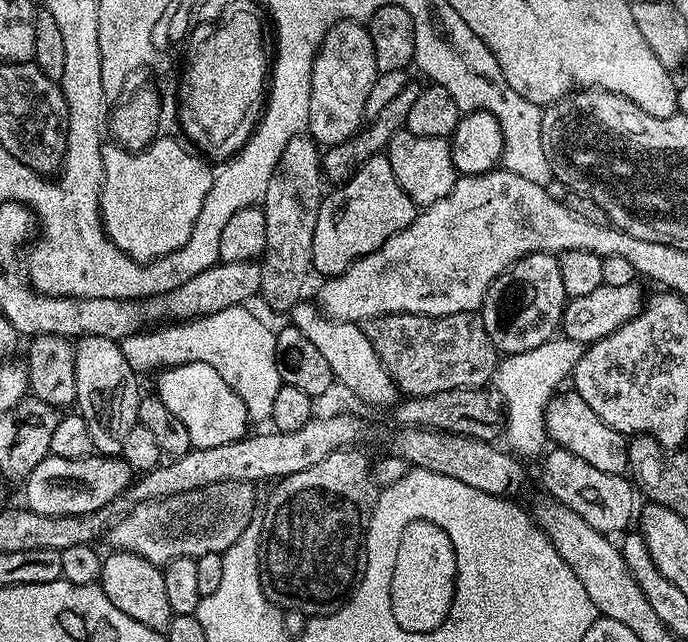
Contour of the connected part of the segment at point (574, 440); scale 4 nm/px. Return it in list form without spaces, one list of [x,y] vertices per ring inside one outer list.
[[[560,390],[542,408],[544,414],[544,428],[548,431],[551,443],[557,448],[570,450],[570,454],[578,454],[578,458],[583,458],[585,462],[590,462],[590,466],[595,466],[597,470],[606,470],[606,474],[615,476],[627,473],[628,467],[628,440],[618,430],[606,426],[586,402],[575,390]]]

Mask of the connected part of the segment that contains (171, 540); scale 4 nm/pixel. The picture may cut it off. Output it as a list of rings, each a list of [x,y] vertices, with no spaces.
[[[246,480],[211,484],[181,496],[165,496],[162,500],[144,500],[127,509],[128,516],[115,521],[106,533],[108,548],[146,558],[151,564],[166,565],[183,556],[224,553],[253,523],[256,492]]]

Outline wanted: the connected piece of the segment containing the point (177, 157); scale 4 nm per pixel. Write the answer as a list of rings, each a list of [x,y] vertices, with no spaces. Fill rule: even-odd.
[[[162,138],[154,139],[142,151],[130,151],[116,144],[105,147],[106,169],[100,191],[100,220],[104,223],[105,236],[131,260],[161,260],[186,246],[194,230],[194,222],[198,222],[198,214],[202,214],[202,202],[206,202],[206,194],[210,194],[214,175],[213,165],[203,155],[192,152],[188,152],[176,140]]]

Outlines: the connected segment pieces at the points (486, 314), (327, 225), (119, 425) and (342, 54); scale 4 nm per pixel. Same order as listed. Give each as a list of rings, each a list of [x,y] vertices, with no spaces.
[[[531,252],[494,281],[478,314],[497,353],[512,356],[534,350],[555,337],[564,318],[565,303],[559,259],[550,252]]]
[[[381,154],[378,156],[372,156],[366,163],[360,165],[356,169],[354,175],[349,180],[343,181],[333,192],[329,191],[325,195],[324,199],[320,202],[320,209],[318,210],[318,226],[314,226],[314,250],[312,251],[312,266],[313,269],[318,273],[321,272],[321,277],[327,278],[330,276],[337,276],[342,274],[344,271],[351,266],[354,261],[358,258],[362,258],[366,254],[370,254],[374,250],[378,250],[389,240],[394,234],[398,234],[402,230],[406,230],[406,226],[410,226],[416,221],[418,215],[418,205],[410,198],[410,194],[406,194],[406,190],[402,190],[402,186],[398,186],[398,178],[394,178],[394,170],[390,166],[390,158],[387,154]]]
[[[101,335],[84,336],[77,341],[75,349],[75,405],[77,411],[90,429],[93,449],[99,455],[119,455],[123,451],[130,430],[139,423],[137,414],[142,395],[142,389],[138,384],[139,375],[136,369],[130,366],[129,360],[122,354],[120,345],[115,340]]]
[[[340,20],[326,34],[316,52],[310,82],[310,122],[307,135],[317,145],[332,148],[356,135],[365,123],[366,98],[378,73],[374,62],[374,42],[359,20]]]

